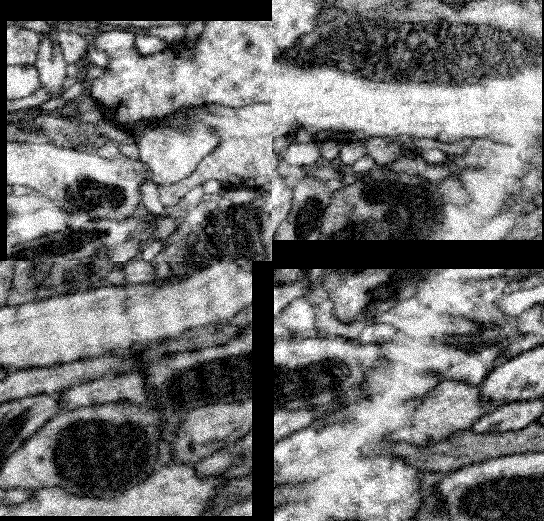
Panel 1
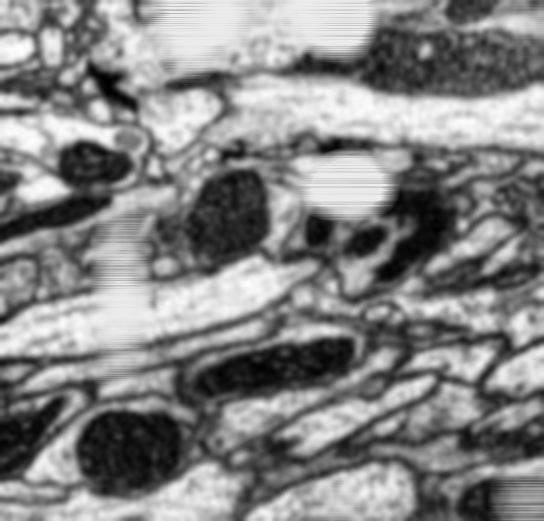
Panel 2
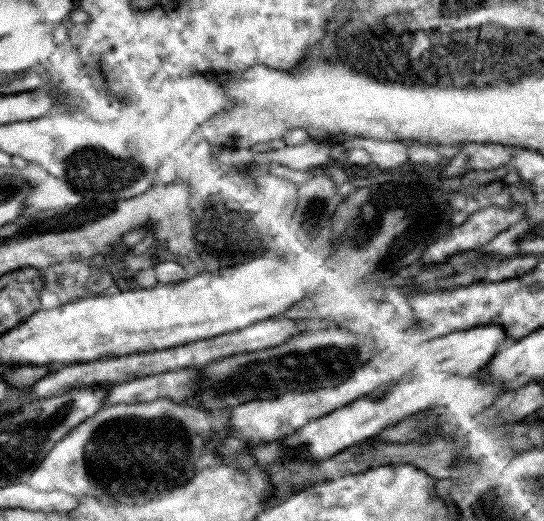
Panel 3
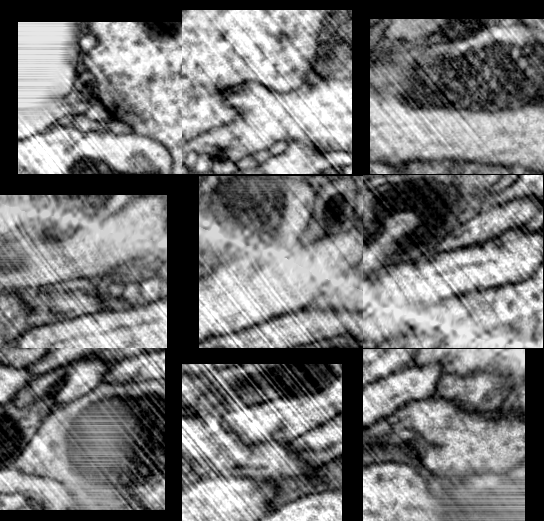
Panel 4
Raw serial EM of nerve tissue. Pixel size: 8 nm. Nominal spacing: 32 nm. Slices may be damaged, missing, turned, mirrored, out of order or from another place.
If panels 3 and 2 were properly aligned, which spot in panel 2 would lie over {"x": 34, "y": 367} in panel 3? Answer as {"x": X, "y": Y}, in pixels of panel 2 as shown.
{"x": 28, "y": 361}

